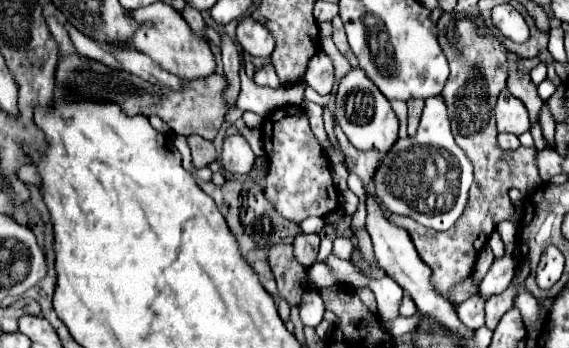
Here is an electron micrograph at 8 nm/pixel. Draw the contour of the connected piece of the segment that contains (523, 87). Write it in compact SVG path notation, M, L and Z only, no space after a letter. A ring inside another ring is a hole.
M508 52L508 82L506 88L510 90L510 94L514 94L516 98L520 98L528 112L530 112L530 120L534 122L540 116L540 108L542 108L542 98L536 92L536 84L530 80L530 76L526 72L522 72L518 68L518 60L520 56L514 52Z

